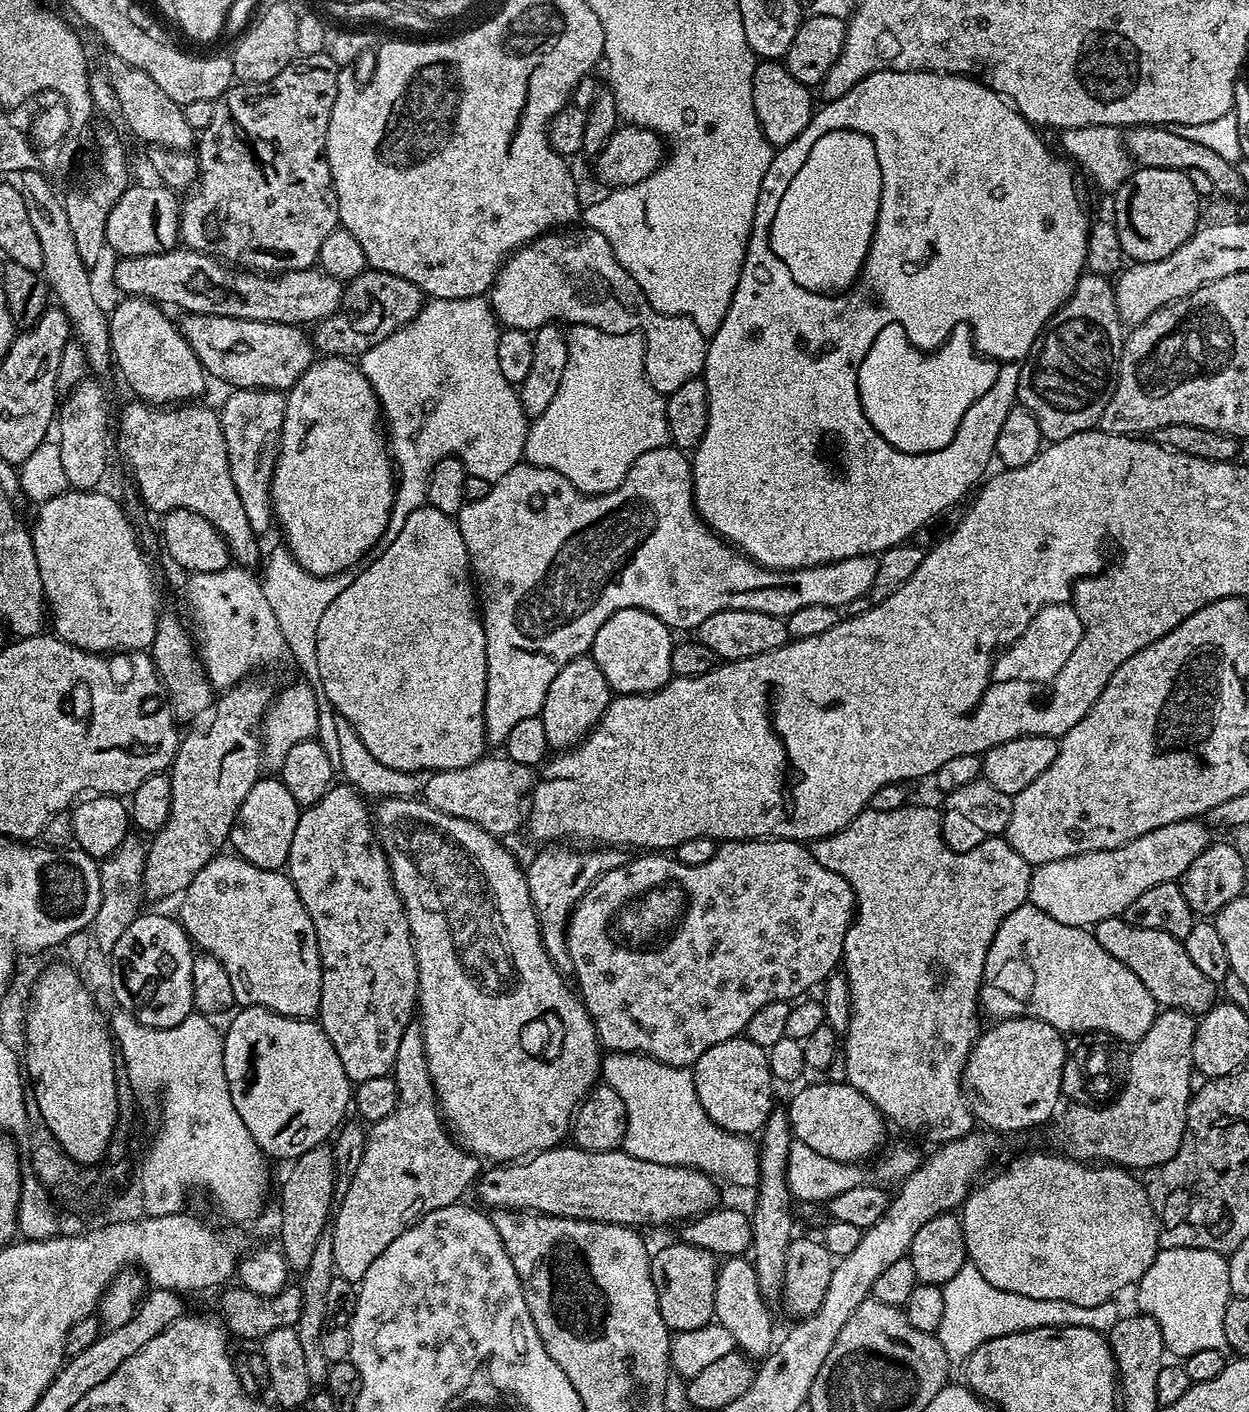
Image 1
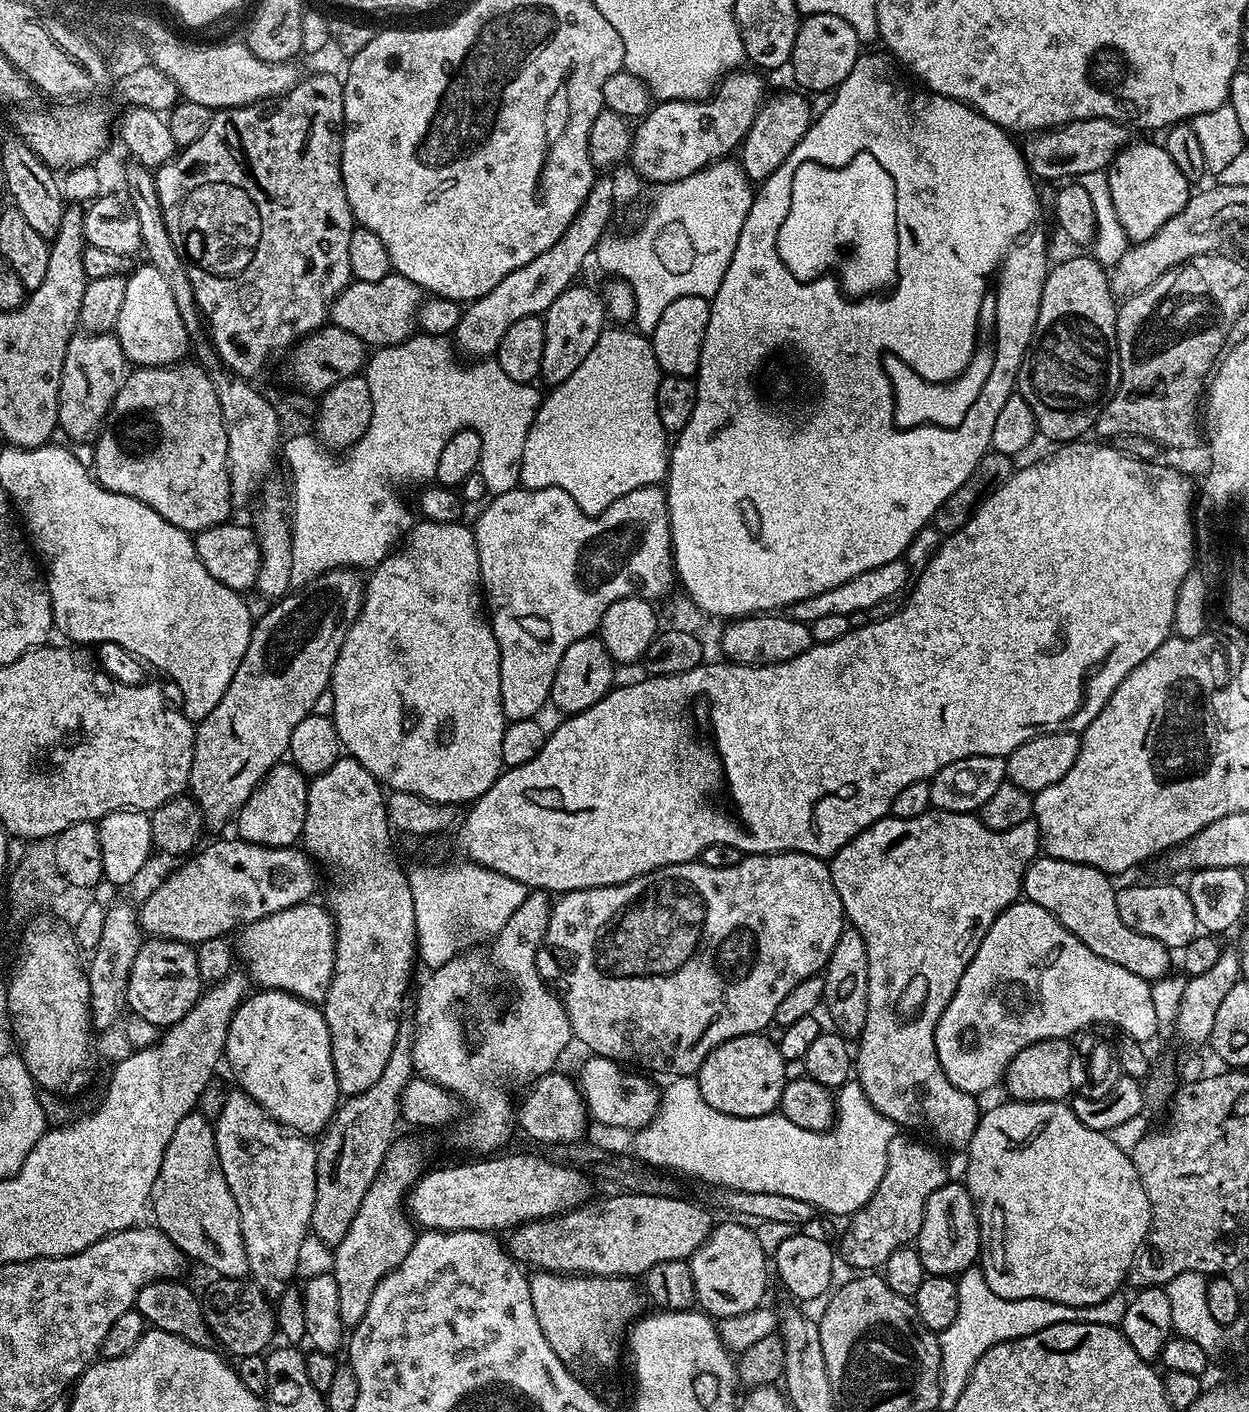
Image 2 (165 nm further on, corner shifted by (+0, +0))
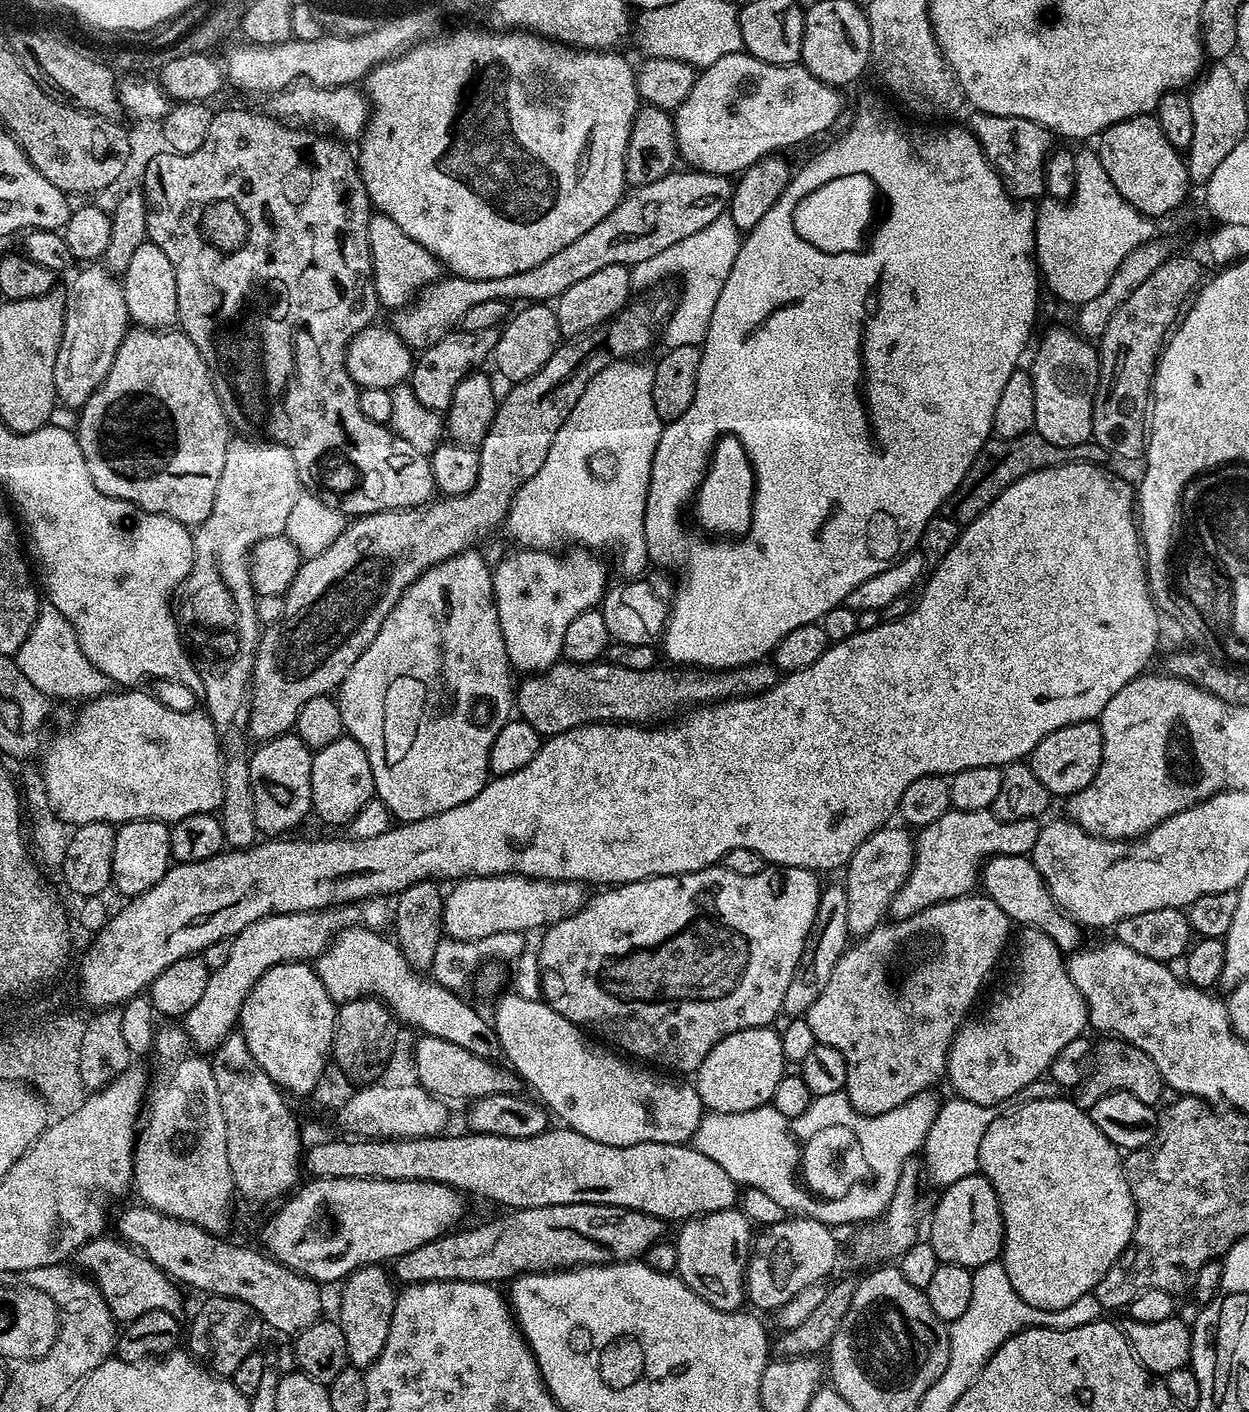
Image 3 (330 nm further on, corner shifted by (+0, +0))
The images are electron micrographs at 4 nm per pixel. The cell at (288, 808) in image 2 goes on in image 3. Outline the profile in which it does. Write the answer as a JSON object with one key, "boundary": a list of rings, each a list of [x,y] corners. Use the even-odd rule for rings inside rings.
{"boundary":[[[294,734],[275,736],[273,740],[263,741],[257,748],[260,749],[257,752],[255,749],[248,758],[254,818],[265,837],[280,838],[291,833],[288,831],[298,827],[312,812],[310,770],[314,752]]]}

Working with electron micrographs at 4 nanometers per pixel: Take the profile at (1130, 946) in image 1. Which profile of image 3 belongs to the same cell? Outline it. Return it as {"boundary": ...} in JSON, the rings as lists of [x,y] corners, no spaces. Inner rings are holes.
{"boundary":[[[1027,855],[1022,856],[994,856],[986,860],[982,869],[982,892],[989,896],[1008,915],[1013,925],[1020,924],[1024,928],[1036,928],[1046,938],[1050,938],[1059,946],[1061,952],[1071,954],[1081,947],[1081,925],[1071,920],[1060,909],[1049,894],[1044,884],[1042,874],[1032,865]]]}

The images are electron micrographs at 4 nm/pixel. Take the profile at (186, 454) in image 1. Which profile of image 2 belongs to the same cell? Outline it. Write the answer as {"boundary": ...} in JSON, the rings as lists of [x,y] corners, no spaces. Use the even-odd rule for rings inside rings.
{"boundary":[[[188,363],[169,364],[164,368],[142,368],[136,366],[125,375],[124,385],[118,390],[118,394],[108,411],[108,418],[104,421],[98,435],[95,437],[94,445],[96,444],[96,449],[92,452],[90,464],[94,469],[96,481],[103,488],[118,494],[126,494],[130,498],[138,498],[138,502],[146,502],[146,506],[150,506],[150,510],[158,510],[158,514],[162,514],[162,518],[166,518],[166,522],[178,526],[183,532],[195,534],[206,530],[210,526],[218,526],[225,523],[231,517],[228,515],[234,511],[234,505],[232,502],[232,487],[228,477],[226,426],[222,418],[222,406],[218,406],[218,394],[212,385],[211,375],[199,363]]]}

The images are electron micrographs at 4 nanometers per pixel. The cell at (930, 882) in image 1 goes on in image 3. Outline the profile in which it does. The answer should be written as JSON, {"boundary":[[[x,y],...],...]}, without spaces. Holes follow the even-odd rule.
{"boundary":[[[949,810],[938,818],[938,822],[927,824],[919,829],[915,837],[915,863],[909,872],[908,880],[898,890],[892,900],[890,912],[895,919],[901,920],[931,904],[941,904],[959,896],[967,896],[977,887],[982,876],[982,869],[986,860],[994,856],[1022,856],[1031,853],[1034,842],[1038,842],[1038,834],[1042,827],[1040,820],[1019,820],[1010,822],[999,820],[991,810],[983,812],[967,812],[966,810]]]}

